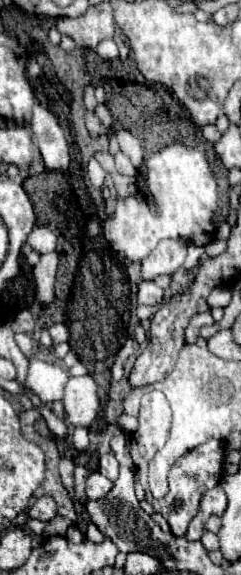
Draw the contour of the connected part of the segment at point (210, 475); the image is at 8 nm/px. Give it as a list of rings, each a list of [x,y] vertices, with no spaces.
[[[210,439],[206,441],[204,445],[192,449],[188,455],[180,457],[174,467],[170,469],[170,475],[168,475],[168,483],[170,483],[170,491],[164,499],[154,499],[148,491],[148,485],[146,485],[146,469],[138,469],[138,479],[142,481],[142,485],[146,487],[146,499],[156,507],[156,511],[170,523],[172,527],[172,533],[176,535],[184,535],[186,533],[186,527],[188,523],[192,521],[192,517],[196,515],[196,509],[198,509],[198,503],[200,503],[200,497],[204,491],[212,489],[218,485],[218,481],[222,479],[222,471],[224,471],[224,441],[218,441],[218,439]]]

